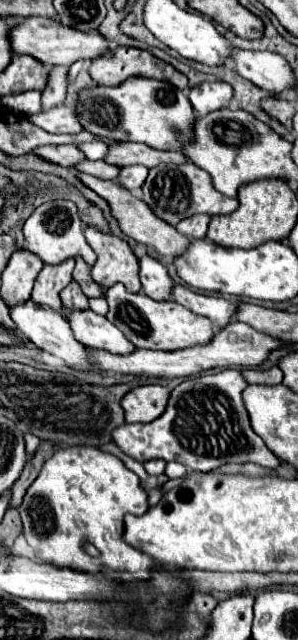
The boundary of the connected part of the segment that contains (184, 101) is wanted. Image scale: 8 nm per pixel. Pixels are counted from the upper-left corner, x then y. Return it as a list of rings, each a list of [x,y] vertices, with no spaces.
[[[129,77],[115,87],[95,85],[79,91],[75,115],[81,127],[97,137],[109,141],[139,141],[161,151],[181,149],[179,135],[173,131],[173,127],[177,127],[183,135],[193,137],[191,129],[195,121],[193,107],[181,89],[169,85],[167,81],[147,77]]]

